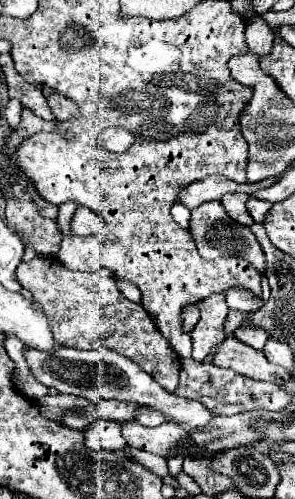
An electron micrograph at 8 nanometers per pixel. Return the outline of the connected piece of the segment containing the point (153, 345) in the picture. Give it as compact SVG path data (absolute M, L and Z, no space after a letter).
M36 255L32 261L20 263L16 277L24 289L32 291L34 299L52 317L52 331L58 343L74 349L96 349L96 345L108 347L120 355L126 355L140 369L154 375L166 391L176 391L180 357L162 337L148 311L120 293L114 275L108 269L100 269L96 273L72 271L58 259Z

